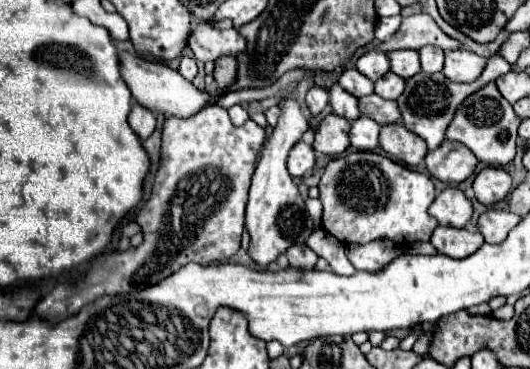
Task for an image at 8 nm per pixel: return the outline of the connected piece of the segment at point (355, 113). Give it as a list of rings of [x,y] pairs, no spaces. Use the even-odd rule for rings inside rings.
[[[333,84],[329,90],[329,98],[331,98],[331,108],[335,114],[347,118],[347,120],[357,120],[361,116],[359,106],[357,106],[357,98],[347,94],[339,84]]]

